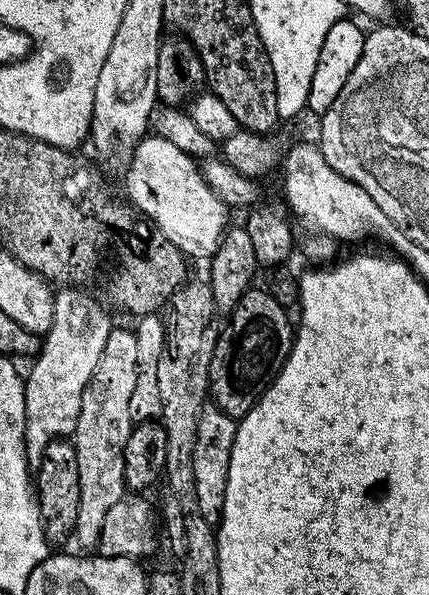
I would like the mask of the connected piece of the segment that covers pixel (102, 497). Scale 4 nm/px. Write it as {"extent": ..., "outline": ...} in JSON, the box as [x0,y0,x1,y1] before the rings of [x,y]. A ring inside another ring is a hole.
{"extent":[74,327,138,549],"outline":[[[113,327],[110,338],[106,338],[106,350],[102,350],[102,358],[98,358],[98,366],[86,382],[86,390],[82,394],[82,410],[78,414],[78,422],[74,433],[74,443],[78,454],[78,518],[74,540],[81,544],[81,549],[96,548],[98,538],[102,534],[102,521],[106,513],[126,495],[124,482],[124,451],[126,438],[130,438],[130,430],[134,423],[130,414],[130,394],[134,394],[134,382],[138,382],[138,338],[131,327]]]}

